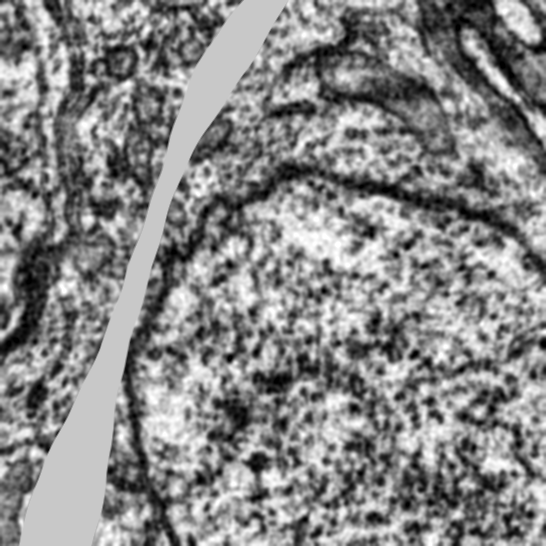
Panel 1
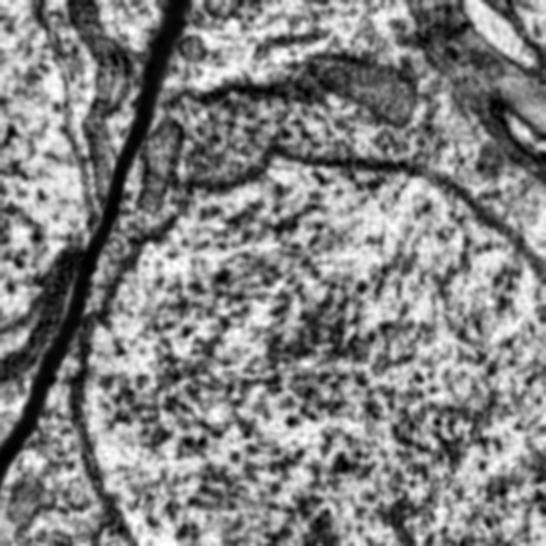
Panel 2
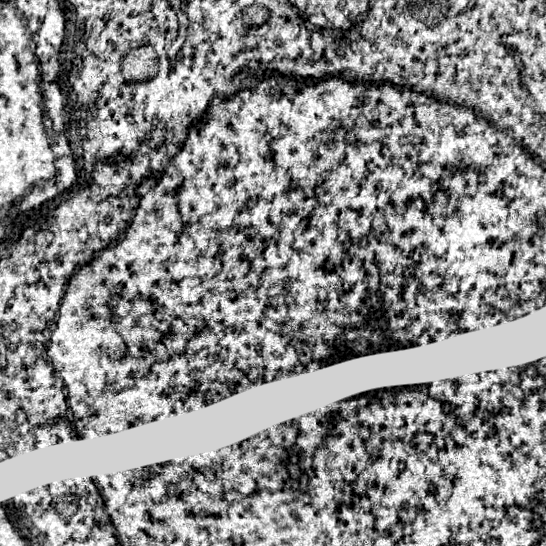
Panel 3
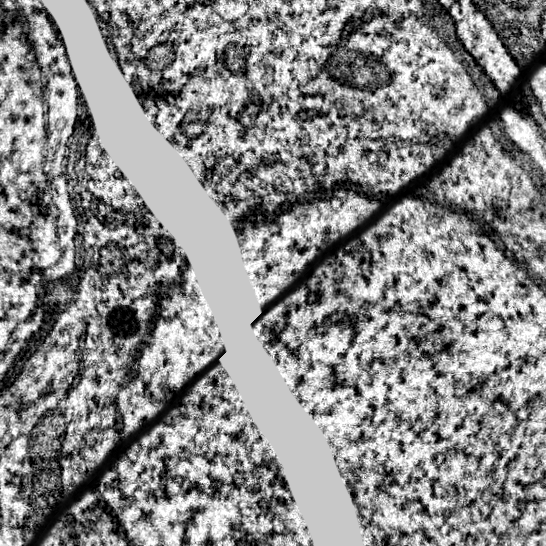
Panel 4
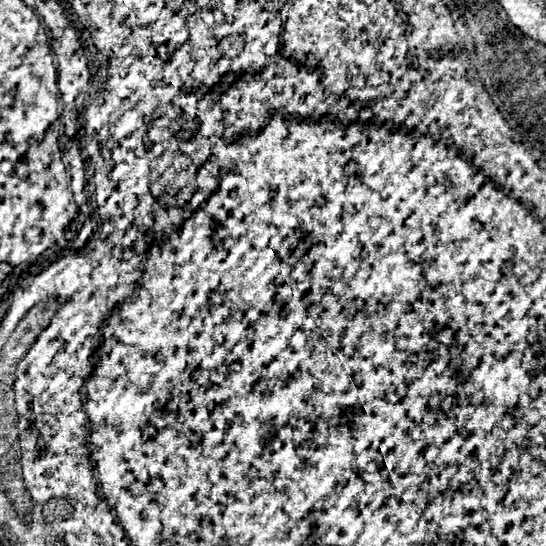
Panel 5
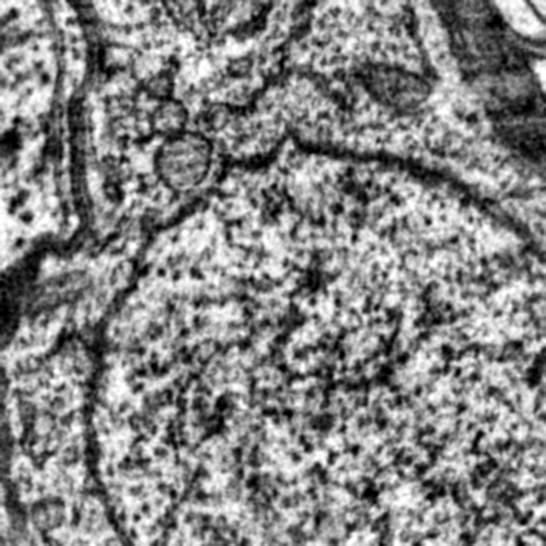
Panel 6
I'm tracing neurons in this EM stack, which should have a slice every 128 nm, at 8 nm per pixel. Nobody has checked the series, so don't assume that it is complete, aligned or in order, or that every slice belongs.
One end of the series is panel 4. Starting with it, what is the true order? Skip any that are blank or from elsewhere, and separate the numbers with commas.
4, 1, 2, 6, 5, 3

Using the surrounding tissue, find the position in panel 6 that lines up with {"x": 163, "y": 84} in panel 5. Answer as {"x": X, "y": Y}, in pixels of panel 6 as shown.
{"x": 165, "y": 73}

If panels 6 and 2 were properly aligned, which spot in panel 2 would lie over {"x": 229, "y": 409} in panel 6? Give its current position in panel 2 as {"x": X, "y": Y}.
{"x": 211, "y": 394}

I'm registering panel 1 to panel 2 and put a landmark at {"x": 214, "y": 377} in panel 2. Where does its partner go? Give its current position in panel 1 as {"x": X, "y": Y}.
{"x": 254, "y": 394}

